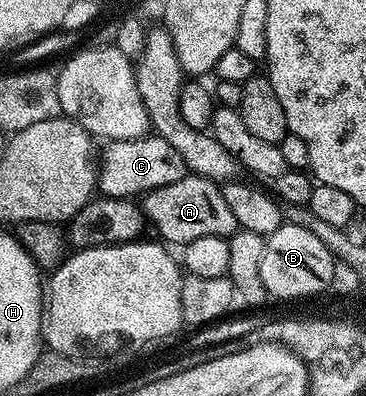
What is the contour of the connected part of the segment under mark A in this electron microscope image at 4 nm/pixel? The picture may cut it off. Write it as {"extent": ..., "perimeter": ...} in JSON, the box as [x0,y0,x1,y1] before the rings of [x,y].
{"extent":[142,173,238,245],"perimeter":[[[191,173],[184,175],[182,181],[174,181],[174,185],[162,185],[144,194],[142,210],[151,230],[153,227],[161,235],[157,236],[168,245],[183,245],[198,237],[227,237],[238,229],[234,213],[230,213],[230,205],[226,205],[221,184]]]}

